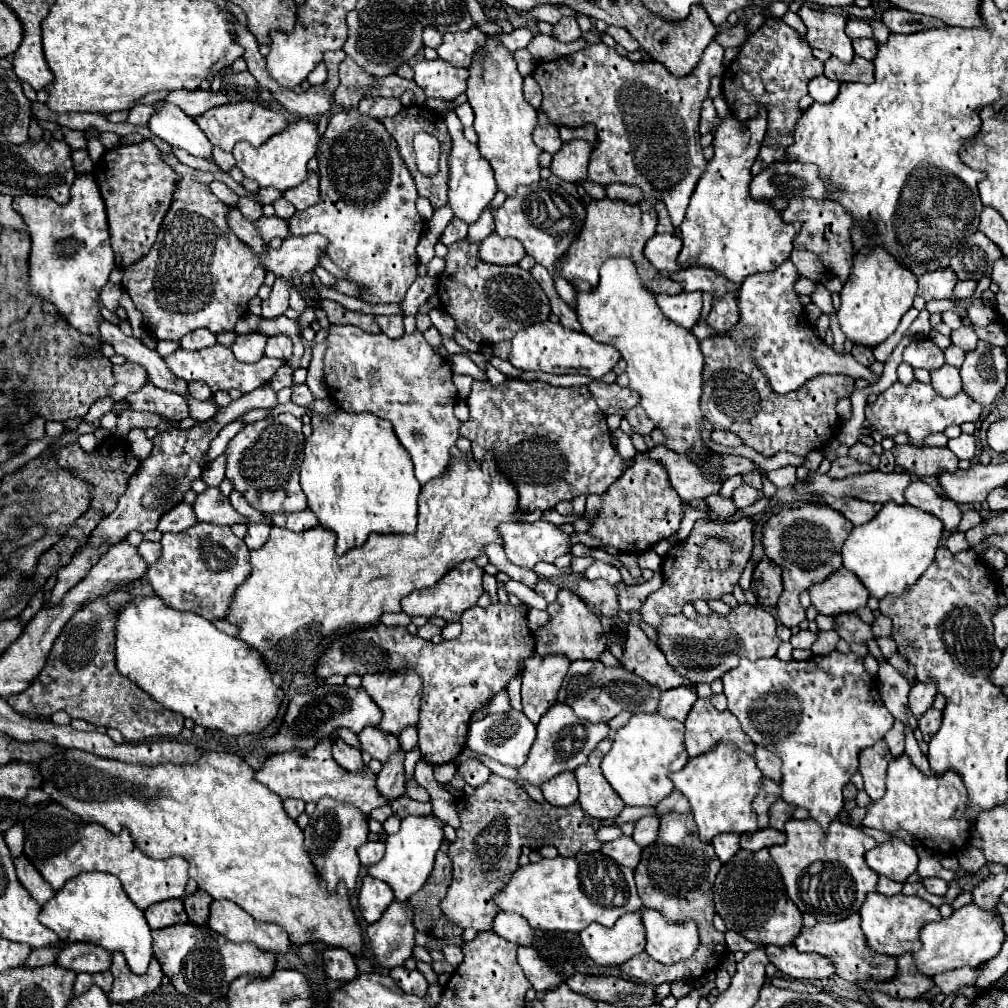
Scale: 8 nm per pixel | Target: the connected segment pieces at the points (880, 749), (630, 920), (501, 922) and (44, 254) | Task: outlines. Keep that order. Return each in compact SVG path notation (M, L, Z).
M878 741L874 747L868 747L860 753L860 773L864 777L864 789L872 801L882 799L886 791L886 767L894 759L888 753L886 743Z
M640 913L622 915L610 929L592 923L580 933L580 937L586 953L598 965L622 965L642 953L646 945Z
M500 911L494 919L494 931L518 945L532 945L534 941L534 929L528 925L528 921L518 913L506 913Z
M78 173L70 189L70 203L58 205L48 197L22 195L14 197L12 207L26 211L26 225L32 231L30 251L30 287L36 295L52 301L56 309L78 331L88 335L98 333L100 311L96 305L100 289L106 285L114 269L114 251L110 247L106 207L90 173Z

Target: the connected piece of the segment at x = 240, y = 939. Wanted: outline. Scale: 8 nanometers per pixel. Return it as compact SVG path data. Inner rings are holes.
M224 899L212 903L208 927L212 931L222 933L226 939L234 943L252 943L272 953L282 953L288 951L290 947L288 933L280 925L256 921L252 915L242 911L236 903Z

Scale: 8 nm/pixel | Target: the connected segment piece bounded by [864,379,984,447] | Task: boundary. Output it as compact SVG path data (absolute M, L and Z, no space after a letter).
M914 379L910 385L904 385L904 383L896 381L890 389L880 393L874 403L866 405L864 427L866 429L874 427L884 437L908 433L910 443L916 447L922 447L922 441L926 435L944 431L948 425L962 425L966 421L978 421L982 411L984 411L984 407L980 407L980 403L976 403L974 399L968 399L968 395L964 395L964 391L946 399L946 397L936 395L932 385L928 385L928 383L920 383Z

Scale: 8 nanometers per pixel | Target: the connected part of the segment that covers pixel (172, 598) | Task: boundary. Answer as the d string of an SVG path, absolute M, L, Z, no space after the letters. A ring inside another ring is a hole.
M196 523L180 533L164 533L160 543L164 549L162 557L146 571L156 595L166 605L180 611L198 613L208 621L224 619L236 587L240 587L240 583L244 583L250 575L250 551L246 543L238 539L230 527L212 523Z

